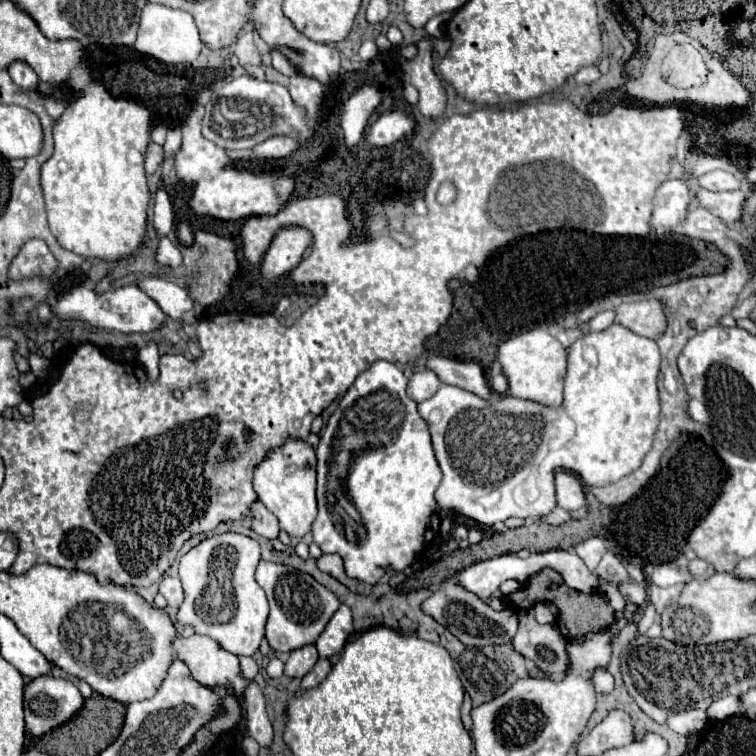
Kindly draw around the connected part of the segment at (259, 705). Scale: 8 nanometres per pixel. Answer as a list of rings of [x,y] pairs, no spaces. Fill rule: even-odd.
[[[252,683],[244,693],[244,707],[246,707],[246,727],[250,737],[256,739],[260,747],[268,749],[272,745],[274,733],[272,733],[272,723],[266,715],[266,699],[258,683]]]

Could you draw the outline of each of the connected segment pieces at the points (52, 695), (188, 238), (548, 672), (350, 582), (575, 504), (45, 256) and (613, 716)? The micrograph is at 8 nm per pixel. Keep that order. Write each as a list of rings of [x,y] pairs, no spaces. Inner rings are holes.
[[[40,677],[32,679],[24,689],[24,717],[26,717],[26,729],[30,735],[46,735],[48,731],[54,731],[56,727],[68,723],[80,713],[80,707],[84,707],[84,697],[76,689],[76,685],[68,679],[60,677]]]
[[[187,220],[180,221],[177,224],[177,237],[179,241],[185,246],[190,246],[191,244],[193,244],[194,231]]]
[[[534,607],[518,609],[518,633],[512,641],[514,649],[532,659],[536,667],[550,679],[560,679],[566,673],[566,637],[556,623],[540,625],[534,619]]]
[[[322,555],[318,559],[318,569],[332,575],[334,579],[338,579],[340,583],[344,583],[350,591],[356,591],[358,587],[358,581],[356,579],[350,579],[346,573],[344,573],[344,565],[342,565],[342,559],[340,555]]]
[[[558,471],[556,473],[556,499],[558,507],[566,511],[576,511],[586,505],[582,485],[570,471]]]
[[[28,239],[20,251],[14,255],[10,267],[8,267],[8,279],[10,281],[22,281],[26,277],[42,277],[46,281],[52,281],[54,273],[58,269],[58,261],[48,249],[46,241],[42,239]]]
[[[612,711],[600,725],[590,731],[586,739],[588,751],[608,751],[612,747],[622,747],[624,743],[632,743],[634,733],[630,729],[630,717],[624,711]]]

